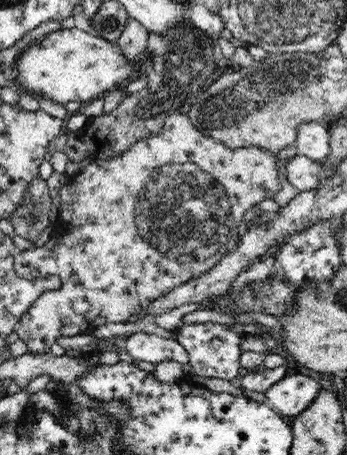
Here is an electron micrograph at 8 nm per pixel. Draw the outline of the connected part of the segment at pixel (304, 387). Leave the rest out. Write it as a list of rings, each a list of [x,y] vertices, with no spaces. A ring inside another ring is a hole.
[[[303,373],[288,374],[265,391],[265,403],[279,415],[297,416],[313,402],[321,384]]]

